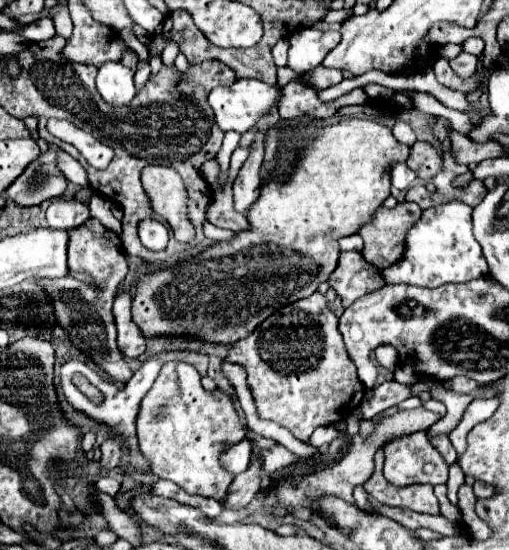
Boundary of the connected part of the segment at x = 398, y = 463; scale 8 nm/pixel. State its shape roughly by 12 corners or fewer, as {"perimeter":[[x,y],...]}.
{"perimeter":[[425,432],[391,440],[383,474],[395,486],[443,484],[449,466]]}

